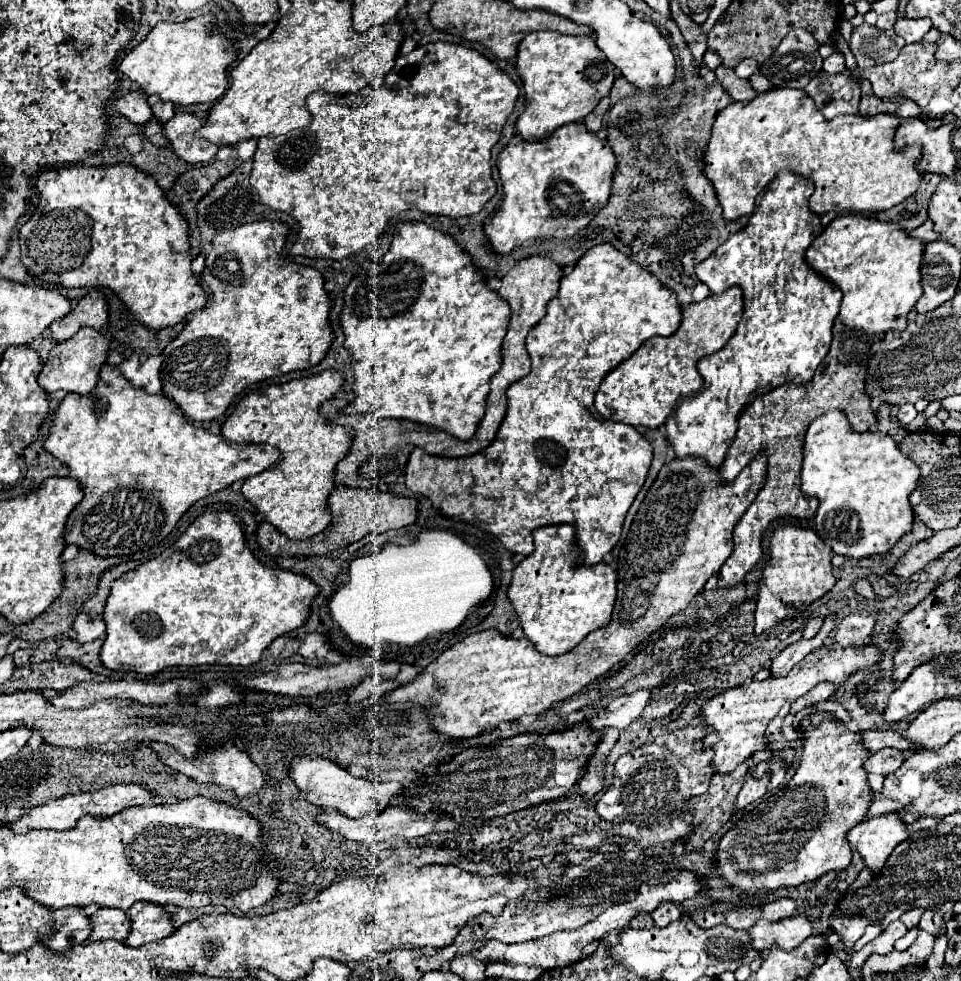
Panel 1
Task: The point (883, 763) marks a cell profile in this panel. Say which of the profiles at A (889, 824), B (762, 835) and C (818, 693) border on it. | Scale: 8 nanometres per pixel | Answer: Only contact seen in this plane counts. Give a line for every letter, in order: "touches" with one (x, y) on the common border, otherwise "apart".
A: apart
B: touches (865, 762)
C: apart

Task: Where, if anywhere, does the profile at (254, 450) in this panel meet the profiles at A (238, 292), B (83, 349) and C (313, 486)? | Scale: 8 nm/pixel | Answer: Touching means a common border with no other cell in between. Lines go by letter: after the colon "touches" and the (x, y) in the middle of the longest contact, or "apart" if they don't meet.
A: touches (180, 409)
B: touches (91, 390)
C: touches (255, 442)

